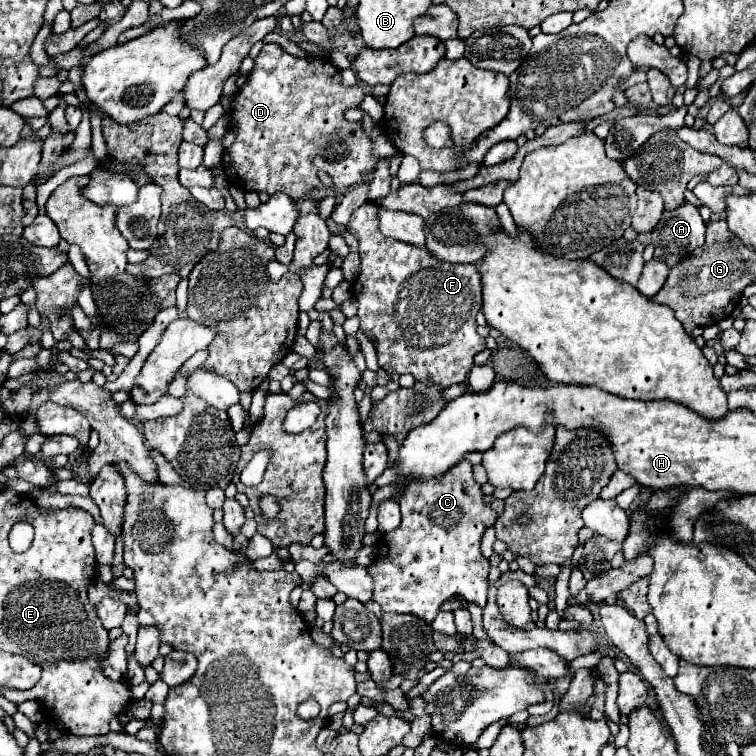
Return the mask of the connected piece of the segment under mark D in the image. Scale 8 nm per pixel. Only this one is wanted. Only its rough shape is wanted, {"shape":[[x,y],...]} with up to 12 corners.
{"shape":[[265,43],[227,181],[303,199],[365,181],[371,139],[329,59]]}

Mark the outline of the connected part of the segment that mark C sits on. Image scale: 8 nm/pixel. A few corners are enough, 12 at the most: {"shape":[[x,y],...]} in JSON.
{"shape":[[471,463],[409,483],[371,565],[383,613],[487,605],[497,513]]}

